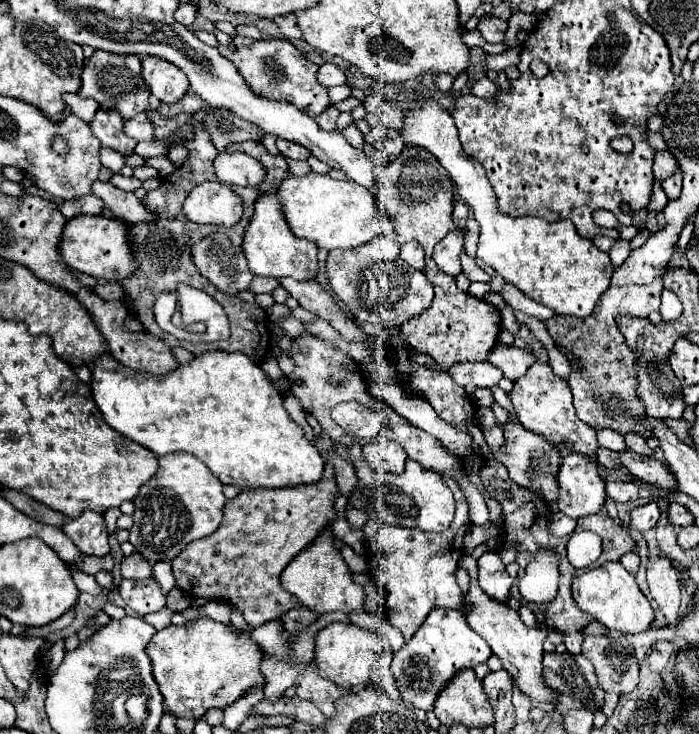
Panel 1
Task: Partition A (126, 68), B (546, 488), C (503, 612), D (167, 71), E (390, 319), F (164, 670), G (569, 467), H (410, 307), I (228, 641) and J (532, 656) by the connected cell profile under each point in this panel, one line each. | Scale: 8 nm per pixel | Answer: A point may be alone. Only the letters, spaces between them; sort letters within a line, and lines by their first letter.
A
B
C J
D
E H
F I
G

